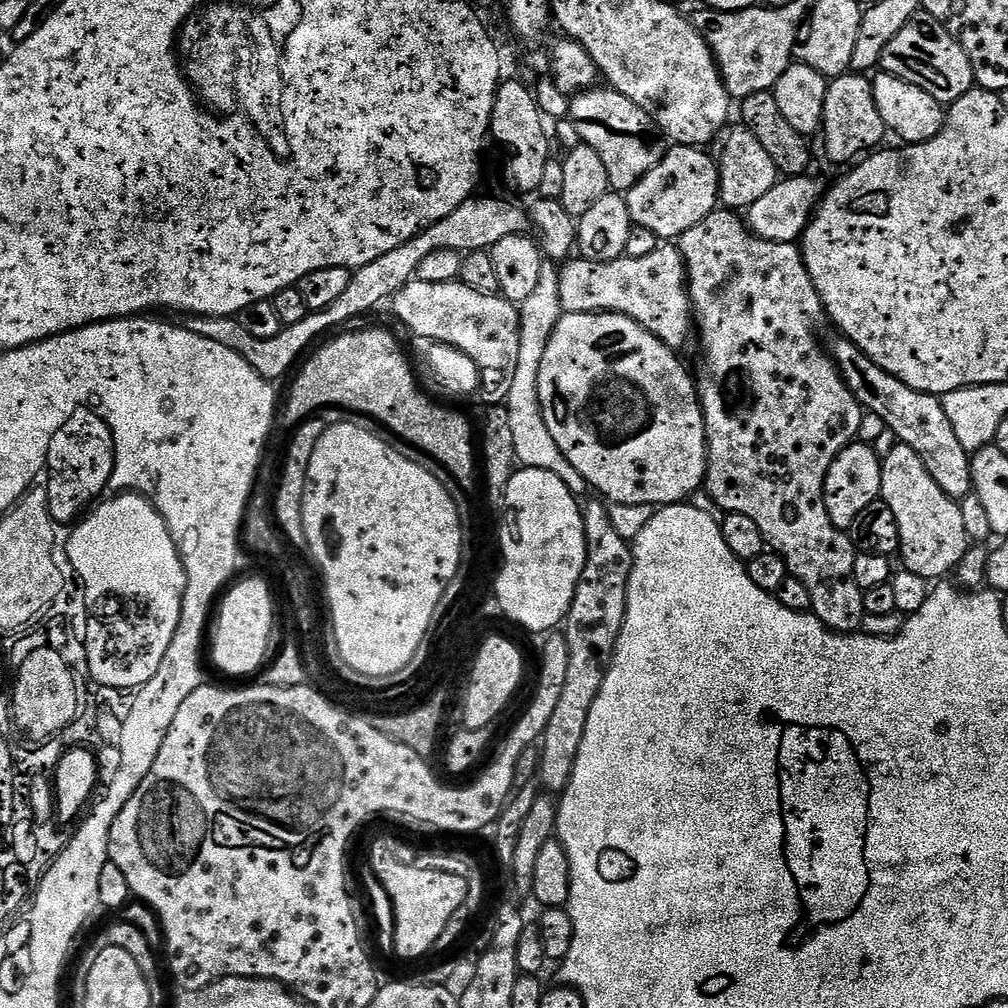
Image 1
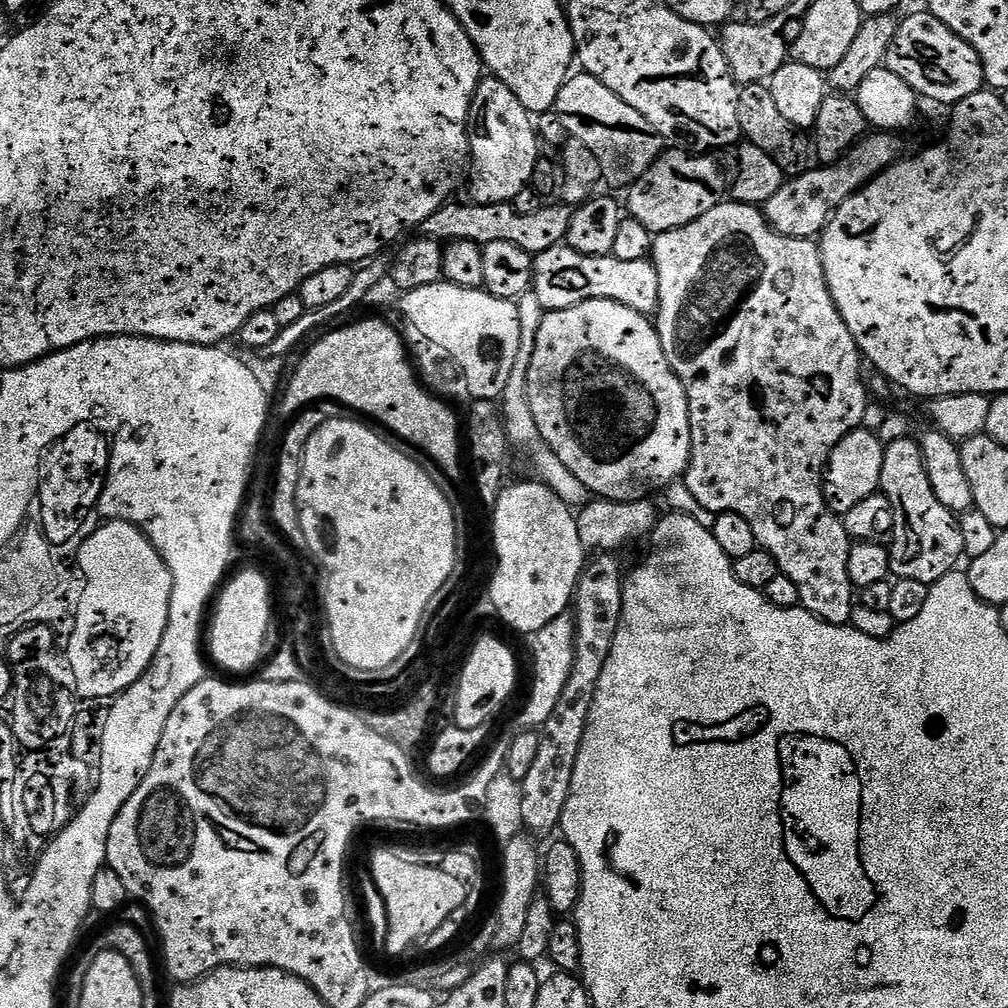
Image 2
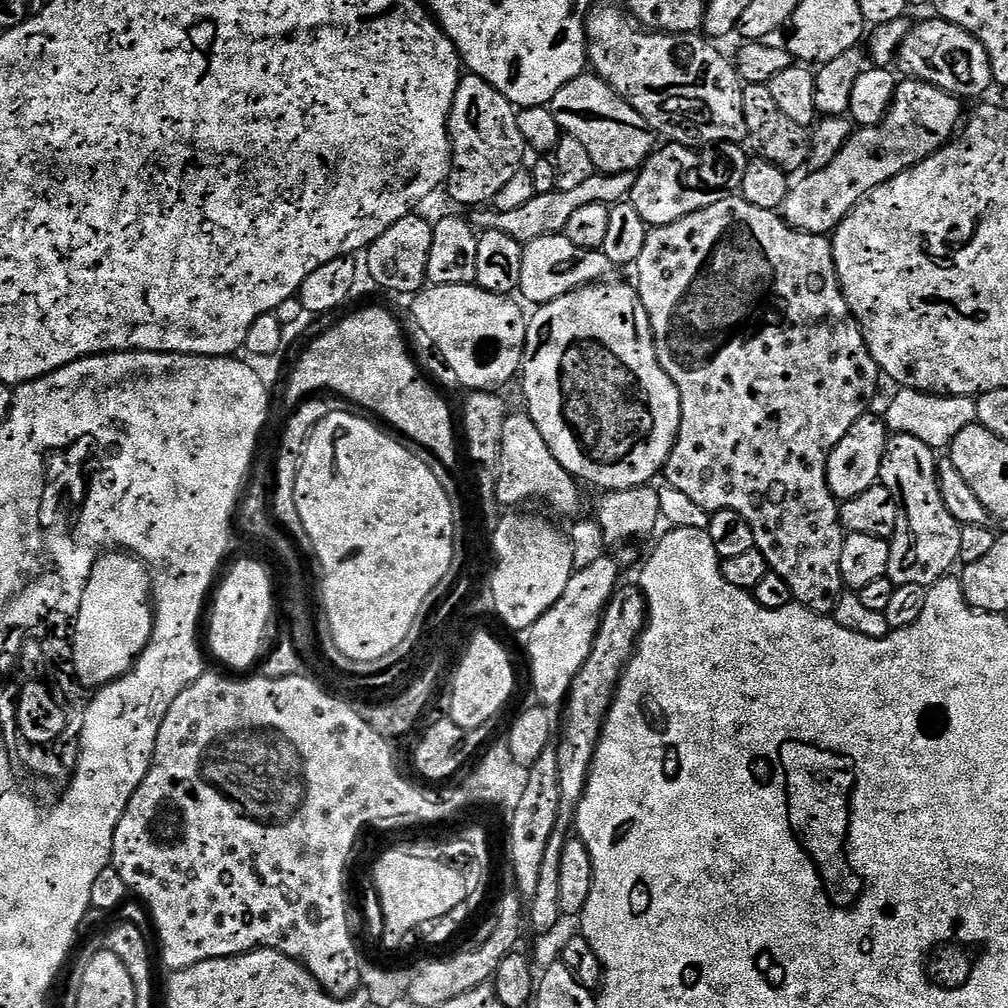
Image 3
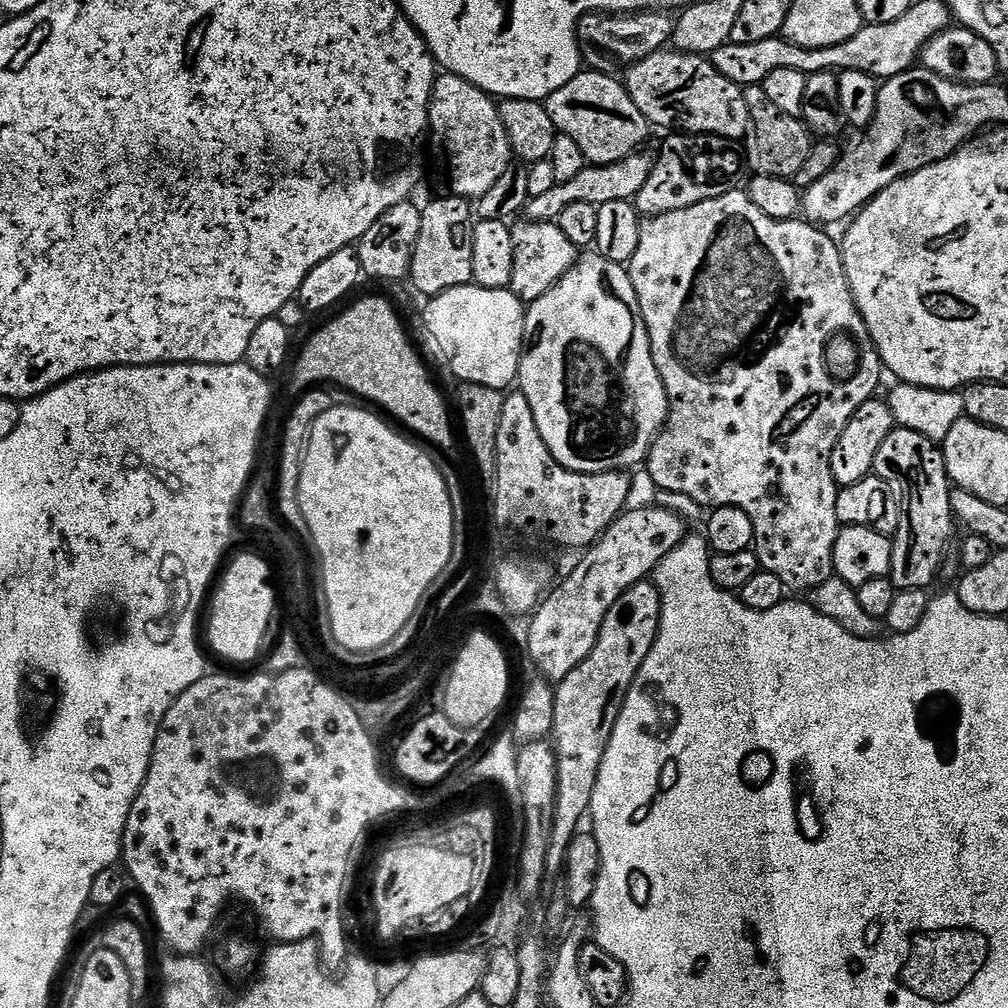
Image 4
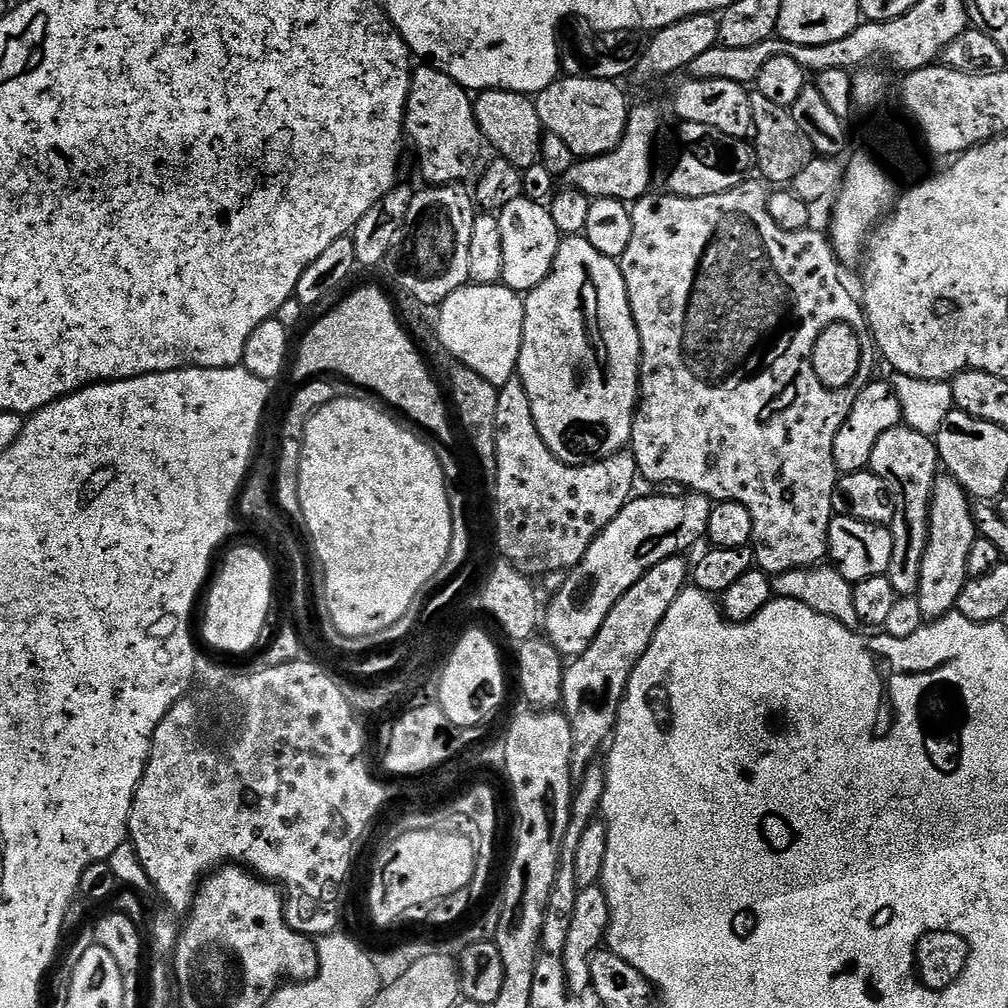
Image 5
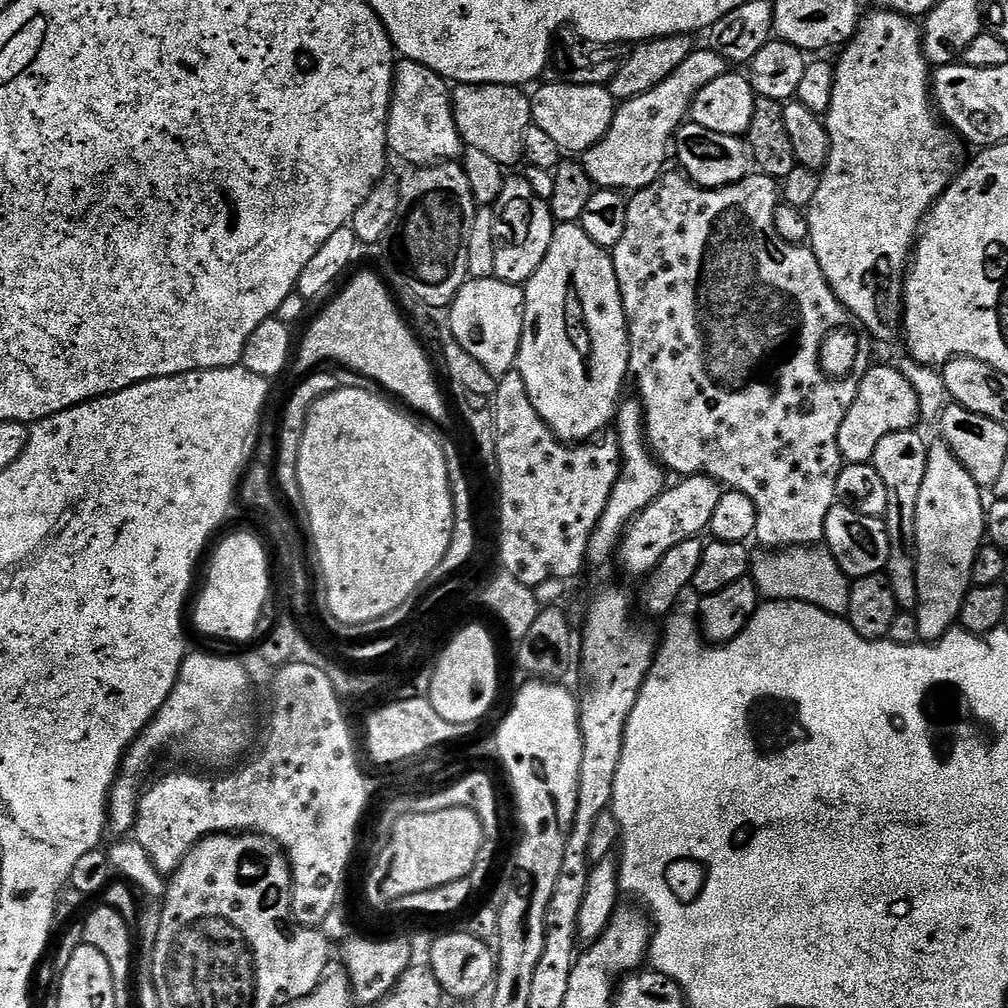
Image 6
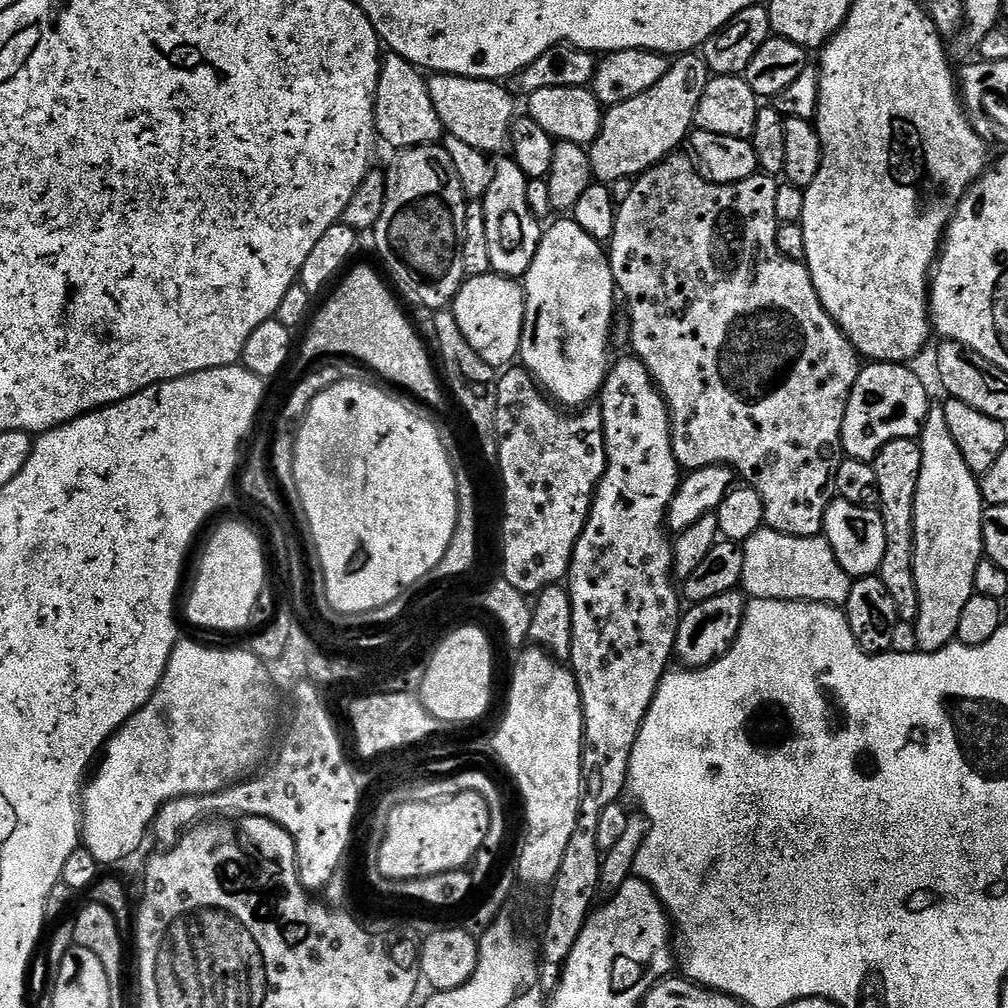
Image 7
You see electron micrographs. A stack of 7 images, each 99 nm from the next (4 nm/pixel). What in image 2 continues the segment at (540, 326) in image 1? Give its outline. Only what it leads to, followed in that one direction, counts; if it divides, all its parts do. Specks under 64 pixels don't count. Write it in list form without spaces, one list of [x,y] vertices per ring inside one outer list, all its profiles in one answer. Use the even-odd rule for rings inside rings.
[[[532,298],[521,299],[516,304],[516,309],[520,319],[520,349],[518,358],[514,362],[514,370],[510,374],[510,382],[506,382],[506,390],[502,397],[502,415],[508,442],[513,449],[525,448],[532,455],[532,464],[536,467],[537,472],[535,475],[551,487],[568,506],[579,510],[593,501],[594,493],[584,482],[579,481],[566,466],[562,466],[562,458],[558,458],[558,454],[554,454],[552,447],[542,438],[542,434],[538,430],[538,422],[534,422],[534,410],[530,410],[528,401],[528,371],[530,370],[530,358],[534,354],[534,342],[536,341],[536,331],[540,325],[541,313],[538,311],[535,299]]]

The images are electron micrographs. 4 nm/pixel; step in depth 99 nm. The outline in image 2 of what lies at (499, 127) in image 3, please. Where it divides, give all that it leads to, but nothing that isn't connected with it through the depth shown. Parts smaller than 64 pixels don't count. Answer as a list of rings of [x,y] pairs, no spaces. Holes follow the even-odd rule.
[[[495,78],[481,79],[476,87],[472,99],[472,115],[468,129],[468,146],[470,149],[470,172],[472,168],[472,196],[473,204],[512,204],[522,194],[524,188],[532,183],[532,175],[536,165],[542,159],[542,141],[538,135],[537,125],[534,123],[533,113],[524,108],[522,102],[510,90],[510,86]]]

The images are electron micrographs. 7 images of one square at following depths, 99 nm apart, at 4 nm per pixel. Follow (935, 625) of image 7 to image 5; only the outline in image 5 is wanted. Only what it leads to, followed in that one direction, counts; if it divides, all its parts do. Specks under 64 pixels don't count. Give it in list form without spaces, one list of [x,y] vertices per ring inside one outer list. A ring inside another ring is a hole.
[[[939,475],[932,491],[927,548],[923,555],[922,577],[919,579],[917,592],[925,621],[931,622],[953,611],[958,596],[969,579],[966,561],[978,535],[973,511],[971,497],[965,489],[952,476]]]

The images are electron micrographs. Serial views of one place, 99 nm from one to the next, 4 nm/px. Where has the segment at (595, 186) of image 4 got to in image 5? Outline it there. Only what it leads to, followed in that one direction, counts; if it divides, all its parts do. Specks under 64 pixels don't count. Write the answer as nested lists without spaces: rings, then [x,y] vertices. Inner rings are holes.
[[[633,107],[628,114],[628,126],[624,138],[613,152],[604,156],[577,159],[572,169],[562,178],[568,188],[576,188],[592,200],[622,200],[635,202],[643,196],[649,195],[652,184],[652,147],[656,144],[656,135],[660,132],[660,116],[652,108]]]

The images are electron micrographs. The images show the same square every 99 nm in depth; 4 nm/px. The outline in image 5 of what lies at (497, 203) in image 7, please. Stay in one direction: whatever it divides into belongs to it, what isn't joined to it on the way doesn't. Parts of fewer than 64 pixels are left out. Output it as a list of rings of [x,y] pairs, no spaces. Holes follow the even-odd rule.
[[[519,196],[498,213],[502,230],[502,283],[511,292],[532,292],[550,274],[550,266],[558,254],[562,233],[554,226],[554,218],[543,203]]]

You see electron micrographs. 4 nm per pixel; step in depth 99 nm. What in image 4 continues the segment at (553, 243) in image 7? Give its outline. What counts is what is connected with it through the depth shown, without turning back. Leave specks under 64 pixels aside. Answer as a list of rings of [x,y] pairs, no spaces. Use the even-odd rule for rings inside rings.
[[[584,254],[577,259],[575,266],[564,275],[542,298],[527,305],[524,313],[524,353],[520,355],[520,374],[518,388],[526,394],[526,402],[530,402],[530,410],[534,410],[534,422],[538,422],[538,434],[542,434],[542,442],[554,454],[554,458],[563,468],[572,472],[628,472],[636,470],[647,461],[648,452],[660,429],[664,427],[664,419],[668,417],[668,395],[664,389],[662,378],[658,374],[658,366],[654,366],[650,338],[646,330],[646,322],[642,318],[642,310],[638,306],[638,294],[634,294],[634,282],[630,282],[625,265],[615,264],[599,254]]]

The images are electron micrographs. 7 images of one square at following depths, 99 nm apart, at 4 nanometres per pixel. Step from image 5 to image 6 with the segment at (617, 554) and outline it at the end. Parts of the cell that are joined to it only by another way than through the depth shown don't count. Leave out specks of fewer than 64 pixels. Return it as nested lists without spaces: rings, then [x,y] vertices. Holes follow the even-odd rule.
[[[685,476],[673,486],[665,487],[659,498],[654,502],[650,502],[650,506],[646,506],[646,510],[642,510],[632,519],[631,524],[624,529],[623,537],[620,541],[618,549],[618,560],[624,563],[624,568],[632,576],[643,577],[656,567],[656,563],[660,561],[666,554],[666,550],[674,550],[674,546],[678,546],[678,542],[686,542],[687,540],[699,537],[700,531],[707,529],[711,525],[714,518],[714,509],[718,507],[718,498],[722,491],[722,485],[716,480],[711,480],[708,476]]]

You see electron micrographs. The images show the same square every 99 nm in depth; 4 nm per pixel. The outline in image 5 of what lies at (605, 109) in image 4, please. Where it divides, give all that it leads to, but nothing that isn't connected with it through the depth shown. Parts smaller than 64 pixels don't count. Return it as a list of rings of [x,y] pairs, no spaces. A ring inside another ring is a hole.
[[[581,76],[557,78],[546,90],[535,93],[538,118],[545,133],[553,132],[578,158],[604,156],[622,142],[628,126],[630,103],[619,83]]]

